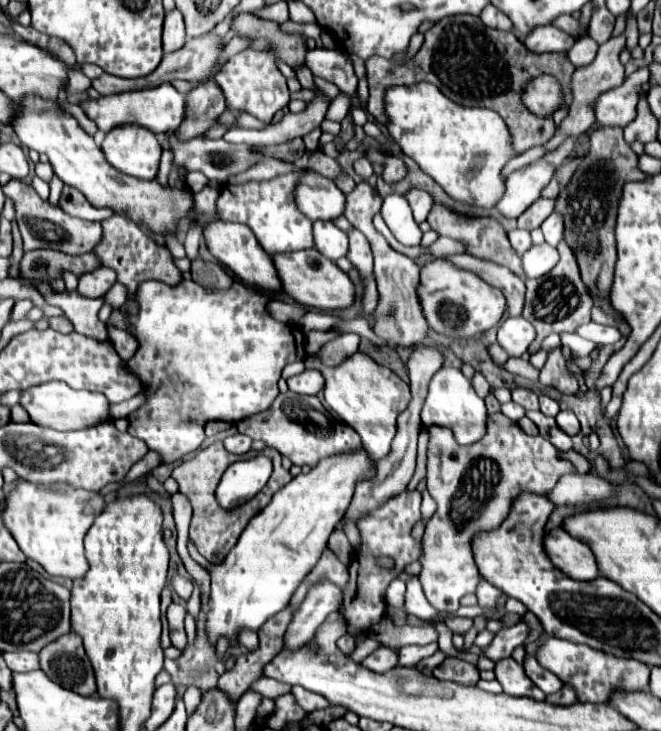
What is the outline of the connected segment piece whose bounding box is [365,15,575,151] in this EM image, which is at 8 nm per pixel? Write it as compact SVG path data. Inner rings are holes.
M453 15L437 21L433 29L425 33L425 43L415 55L415 65L411 69L395 67L391 61L379 61L379 57L371 57L367 65L367 81L369 81L369 103L367 111L377 119L377 123L387 125L387 115L383 99L385 91L393 85L413 85L413 83L433 83L439 91L459 105L469 107L487 107L501 115L507 123L511 145L517 151L525 151L535 145L543 145L555 133L553 117L537 117L531 113L523 103L523 93L527 81L545 73L553 75L563 89L563 99L559 109L569 109L573 103L571 93L571 77L573 77L573 63L567 59L565 53L533 53L529 51L513 33L503 33L495 29L487 29L481 25L481 19L475 15Z

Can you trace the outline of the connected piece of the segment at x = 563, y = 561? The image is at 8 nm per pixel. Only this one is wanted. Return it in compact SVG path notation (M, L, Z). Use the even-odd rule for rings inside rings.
M553 529L545 535L547 555L563 573L579 581L593 581L601 575L589 545L571 537L565 529Z

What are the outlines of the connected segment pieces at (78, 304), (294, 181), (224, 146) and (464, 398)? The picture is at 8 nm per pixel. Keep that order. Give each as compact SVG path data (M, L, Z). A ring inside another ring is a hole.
M37 285L37 289L45 295L49 305L57 305L63 309L63 313L73 323L77 333L101 343L111 343L107 325L97 319L97 311L101 309L103 299L87 299L87 297L81 297L77 291L73 293L65 291L57 295L51 291L51 285Z
M305 169L285 173L269 181L245 181L237 185L231 185L231 183L225 185L215 203L215 219L237 221L237 223L247 225L269 255L293 253L299 249L315 247L313 221L305 217L295 205L295 189L301 183L303 173Z
M169 135L167 141L169 141L171 153L173 153L173 167L177 171L179 169L201 171L207 179L219 181L221 185L227 181L229 175L243 173L247 167L251 167L253 163L257 163L261 159L259 155L249 153L249 145L233 145L233 143L223 141L223 139L211 141L211 139L205 139L205 137L195 137L195 139L189 139L189 141L179 141L175 135Z
M441 367L429 383L429 393L423 403L420 417L422 425L425 425L426 428L431 425L445 425L445 427L453 429L459 445L471 445L471 443L479 441L479 437L483 437L483 433L485 433L487 411L485 411L485 401L475 393L471 379L467 379L461 373L461 369Z

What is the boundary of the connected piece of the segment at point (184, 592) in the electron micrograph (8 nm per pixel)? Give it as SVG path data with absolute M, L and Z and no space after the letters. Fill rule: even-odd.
M173 575L171 579L169 579L169 585L171 585L171 589L183 599L183 597L187 597L189 599L189 595L191 595L191 591L193 591L193 583L187 579L187 577L181 577L181 575Z

